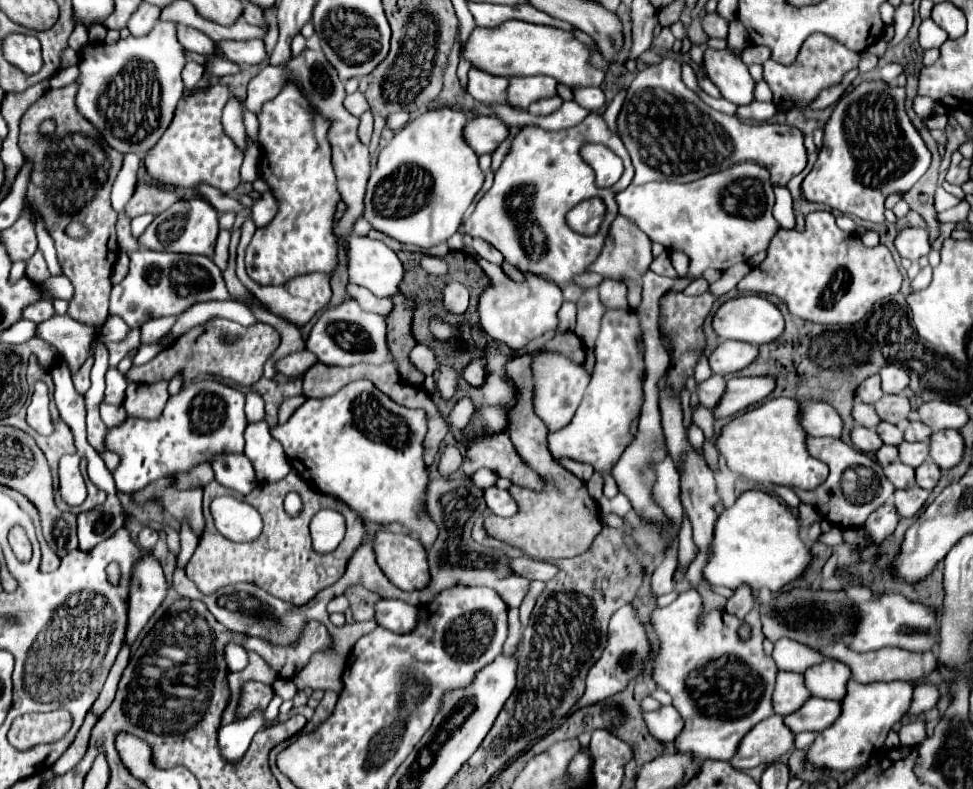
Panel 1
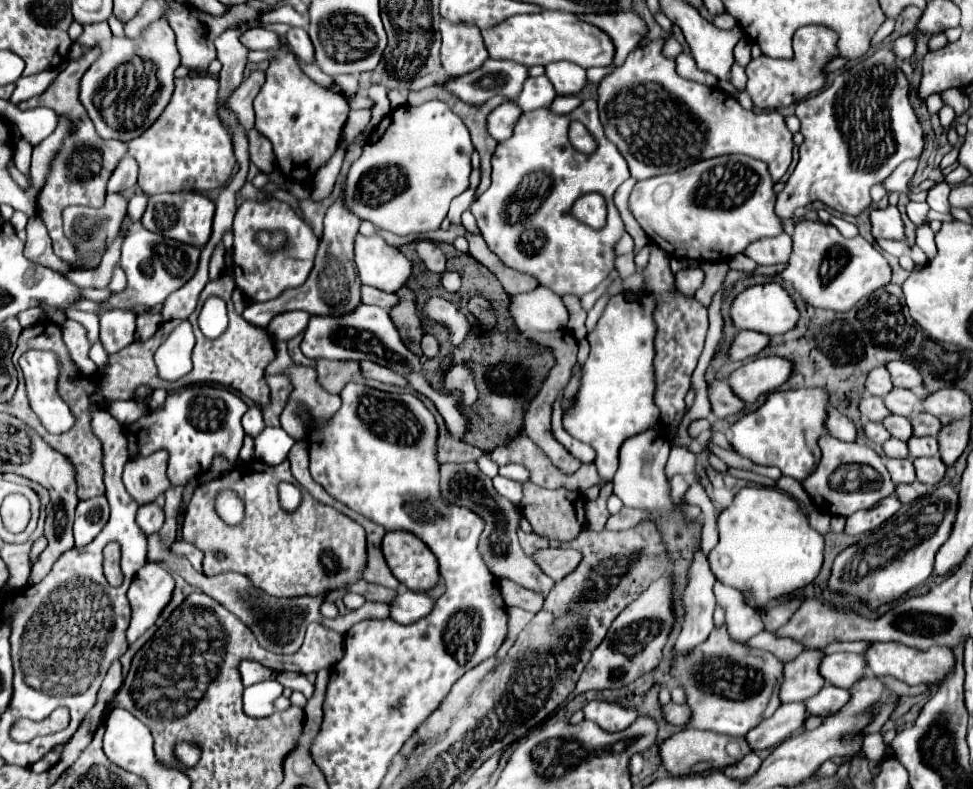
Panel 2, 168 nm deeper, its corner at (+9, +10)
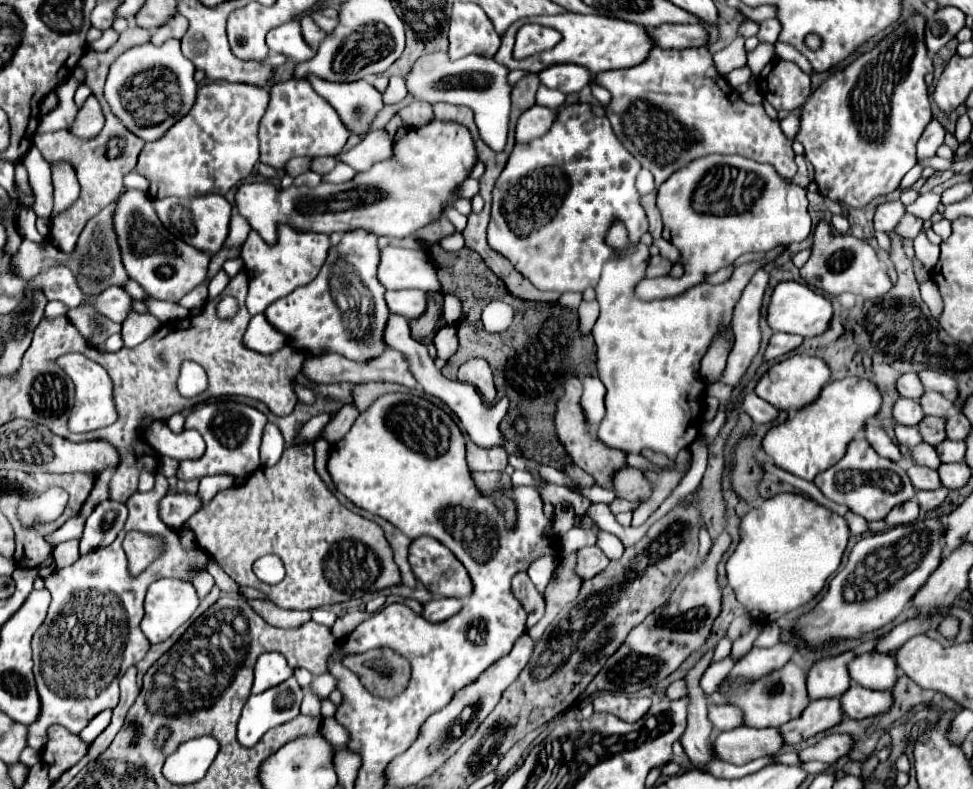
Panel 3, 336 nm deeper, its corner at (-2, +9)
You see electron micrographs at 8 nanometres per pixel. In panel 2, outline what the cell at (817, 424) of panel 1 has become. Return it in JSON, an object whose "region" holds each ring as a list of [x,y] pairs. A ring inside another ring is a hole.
{"region":[[[836,409],[828,411],[826,431],[840,441],[856,441],[856,437],[858,437],[858,429],[854,427],[854,423]]]}

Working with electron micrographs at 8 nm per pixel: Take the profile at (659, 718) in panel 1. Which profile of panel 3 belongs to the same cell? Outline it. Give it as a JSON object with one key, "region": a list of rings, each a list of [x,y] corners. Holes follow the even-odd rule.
{"region":[[[709,704],[709,722],[713,724],[715,730],[729,730],[729,728],[737,728],[741,726],[741,710],[737,710],[735,706],[715,706]]]}

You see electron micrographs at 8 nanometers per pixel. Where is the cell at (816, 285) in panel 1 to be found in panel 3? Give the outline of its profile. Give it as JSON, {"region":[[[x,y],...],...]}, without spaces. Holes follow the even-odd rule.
{"region":[[[819,220],[819,224],[813,230],[813,246],[811,256],[807,264],[801,268],[801,278],[813,286],[819,288],[831,296],[839,296],[843,292],[851,292],[855,296],[861,296],[865,300],[883,296],[893,284],[883,268],[877,252],[865,242],[851,234],[839,234],[831,228],[829,222]]]}

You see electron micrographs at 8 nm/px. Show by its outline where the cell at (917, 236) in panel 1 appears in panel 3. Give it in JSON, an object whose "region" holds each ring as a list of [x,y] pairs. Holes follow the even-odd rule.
{"region":[[[899,200],[879,204],[877,210],[875,210],[875,230],[893,232],[897,228],[897,224],[901,222],[903,214],[905,214],[905,206]]]}

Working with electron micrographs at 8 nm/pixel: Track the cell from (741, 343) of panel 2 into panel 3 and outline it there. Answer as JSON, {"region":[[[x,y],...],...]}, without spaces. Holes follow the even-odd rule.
{"region":[[[773,334],[769,338],[769,344],[767,344],[767,350],[765,350],[765,360],[773,360],[773,358],[779,358],[791,350],[795,350],[799,344],[803,342],[801,336],[793,336],[793,334]]]}

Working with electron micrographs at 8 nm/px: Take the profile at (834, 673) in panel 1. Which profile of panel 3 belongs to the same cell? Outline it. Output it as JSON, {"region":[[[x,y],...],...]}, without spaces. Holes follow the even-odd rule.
{"region":[[[859,654],[847,666],[851,680],[869,690],[891,690],[897,682],[897,666],[893,664],[893,656],[889,654]]]}

